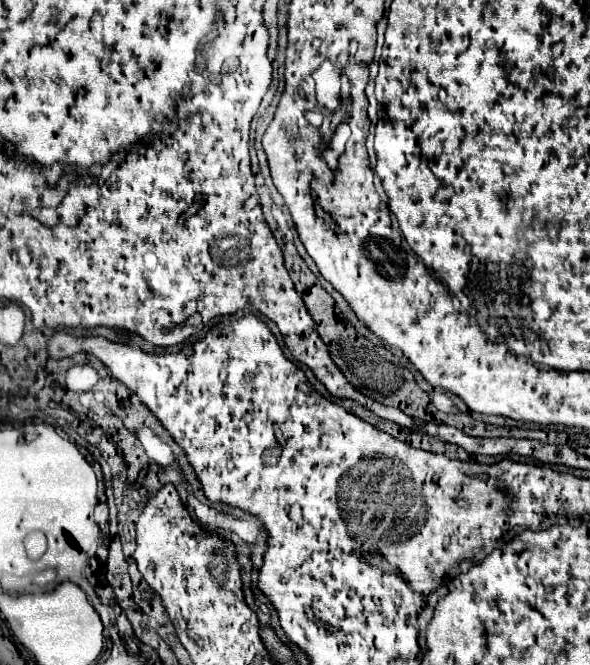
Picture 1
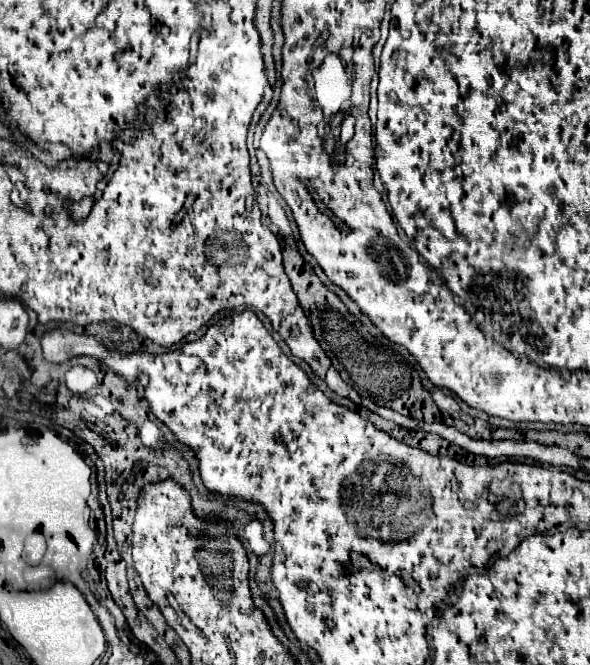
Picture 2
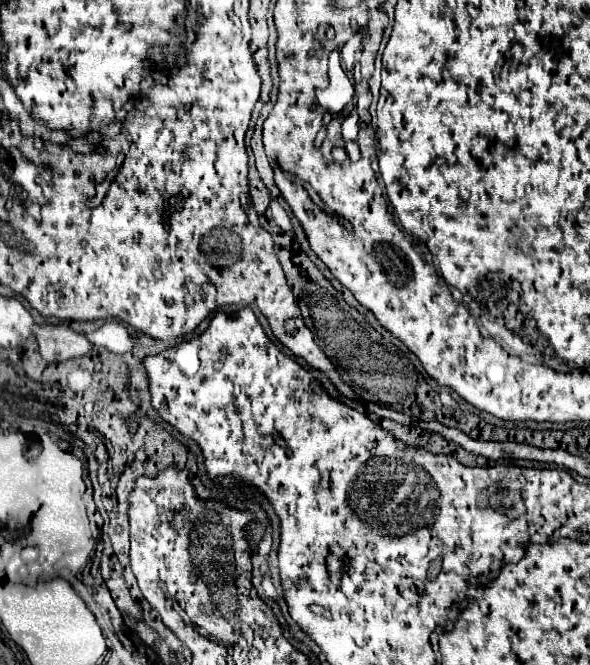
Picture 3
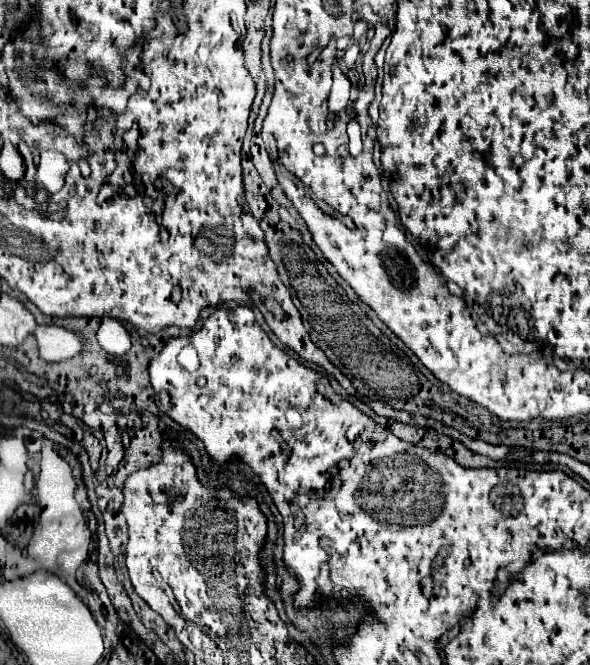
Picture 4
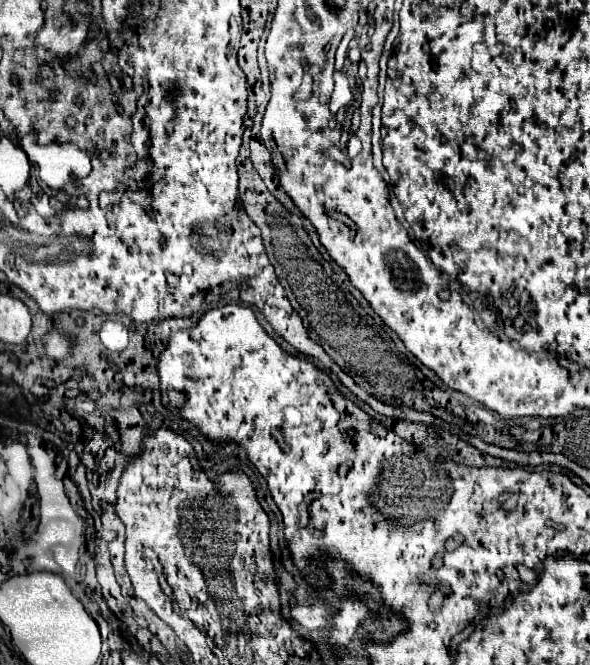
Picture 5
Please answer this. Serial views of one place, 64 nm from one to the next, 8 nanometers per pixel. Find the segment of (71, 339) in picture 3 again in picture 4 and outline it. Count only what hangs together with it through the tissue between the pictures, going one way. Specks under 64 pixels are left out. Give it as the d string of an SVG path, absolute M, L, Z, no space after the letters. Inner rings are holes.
M36 326L32 332L40 346L40 356L46 362L62 362L78 356L84 340L66 328L60 326Z

